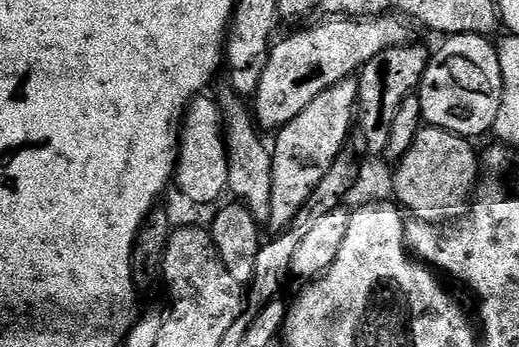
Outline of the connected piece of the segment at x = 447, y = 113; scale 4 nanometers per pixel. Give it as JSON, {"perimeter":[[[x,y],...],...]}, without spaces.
{"perimeter":[[[449,36],[442,41],[436,52],[427,61],[427,69],[417,89],[421,102],[424,121],[432,128],[444,128],[455,136],[476,138],[492,131],[497,118],[497,110],[503,97],[503,79],[501,78],[501,62],[499,49],[486,36]]]}

